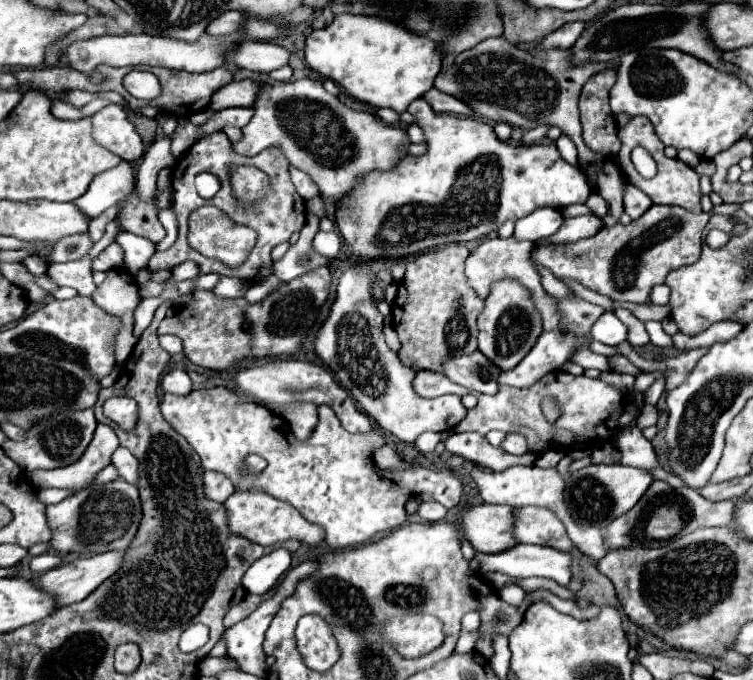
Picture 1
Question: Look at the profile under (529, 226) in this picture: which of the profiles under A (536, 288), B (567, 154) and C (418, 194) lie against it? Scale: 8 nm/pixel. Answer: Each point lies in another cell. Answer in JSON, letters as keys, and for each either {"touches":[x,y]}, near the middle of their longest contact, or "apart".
{"A":{"touches":[524,240]},"B":"apart","C":{"touches":[537,209]}}

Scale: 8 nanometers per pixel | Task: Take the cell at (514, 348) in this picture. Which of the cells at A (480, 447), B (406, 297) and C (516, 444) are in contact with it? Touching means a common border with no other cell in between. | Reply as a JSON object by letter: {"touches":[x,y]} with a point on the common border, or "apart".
{"A":"apart","B":{"touches":[477,326]},"C":"apart"}

